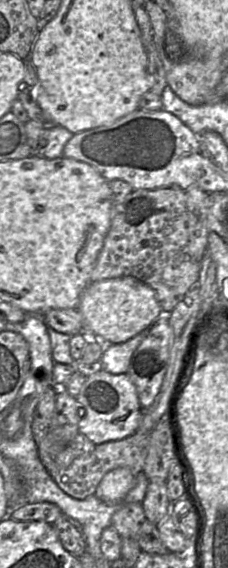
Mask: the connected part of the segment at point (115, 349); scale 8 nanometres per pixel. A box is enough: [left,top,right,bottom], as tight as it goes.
[100,330,147,374]

